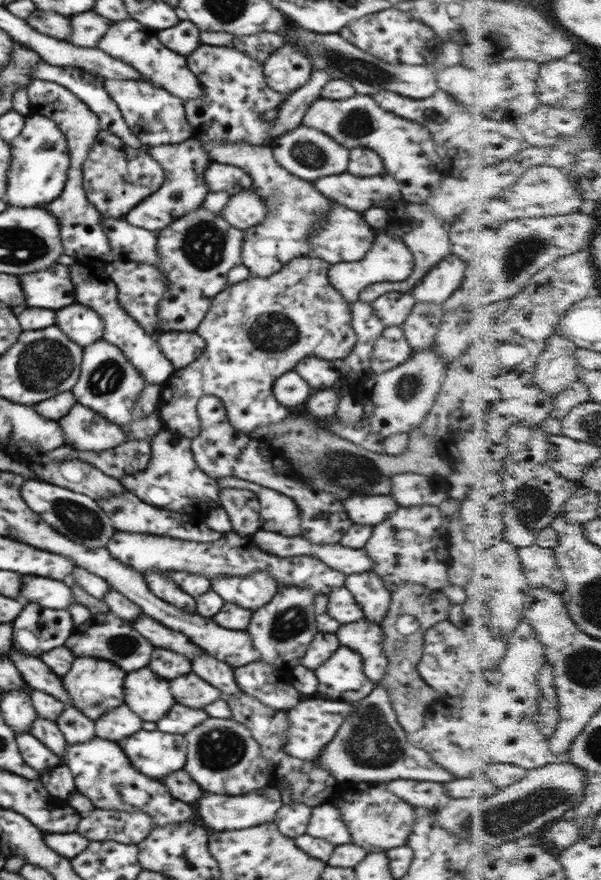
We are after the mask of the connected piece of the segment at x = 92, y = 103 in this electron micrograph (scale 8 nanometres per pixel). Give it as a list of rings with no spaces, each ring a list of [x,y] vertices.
[[[38,61],[36,64],[36,70],[34,70],[34,78],[61,84],[64,88],[67,88],[70,92],[73,92],[84,104],[88,105],[88,108],[92,112],[98,115],[98,122],[100,123],[101,130],[111,132],[112,134],[120,137],[128,146],[134,148],[142,148],[144,151],[148,150],[148,146],[140,142],[140,139],[136,138],[136,135],[132,134],[128,123],[124,120],[123,114],[118,108],[116,102],[112,100],[112,97],[106,92],[104,88],[104,79],[91,72],[84,71],[78,67],[72,66],[60,66],[48,64],[46,61]]]

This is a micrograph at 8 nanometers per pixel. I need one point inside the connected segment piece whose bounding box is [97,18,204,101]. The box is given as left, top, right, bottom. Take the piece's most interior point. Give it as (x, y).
(127, 40)

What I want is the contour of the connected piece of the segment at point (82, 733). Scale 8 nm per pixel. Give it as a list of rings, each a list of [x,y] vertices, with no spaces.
[[[67,706],[55,722],[70,744],[88,742],[96,737],[95,722],[72,706]]]

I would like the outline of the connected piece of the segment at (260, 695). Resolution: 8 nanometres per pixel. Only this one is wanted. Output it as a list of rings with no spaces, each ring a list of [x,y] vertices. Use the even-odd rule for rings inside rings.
[[[255,661],[233,668],[233,672],[240,691],[285,714],[306,698],[293,686],[295,677],[288,666],[278,669],[272,664]]]

